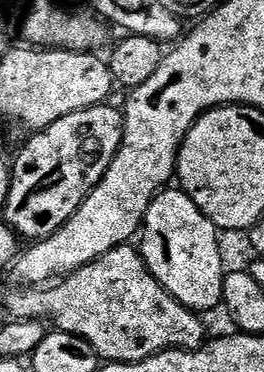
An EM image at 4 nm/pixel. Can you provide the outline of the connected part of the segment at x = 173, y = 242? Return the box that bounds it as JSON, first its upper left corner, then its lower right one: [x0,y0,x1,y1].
[140,186,224,314]

